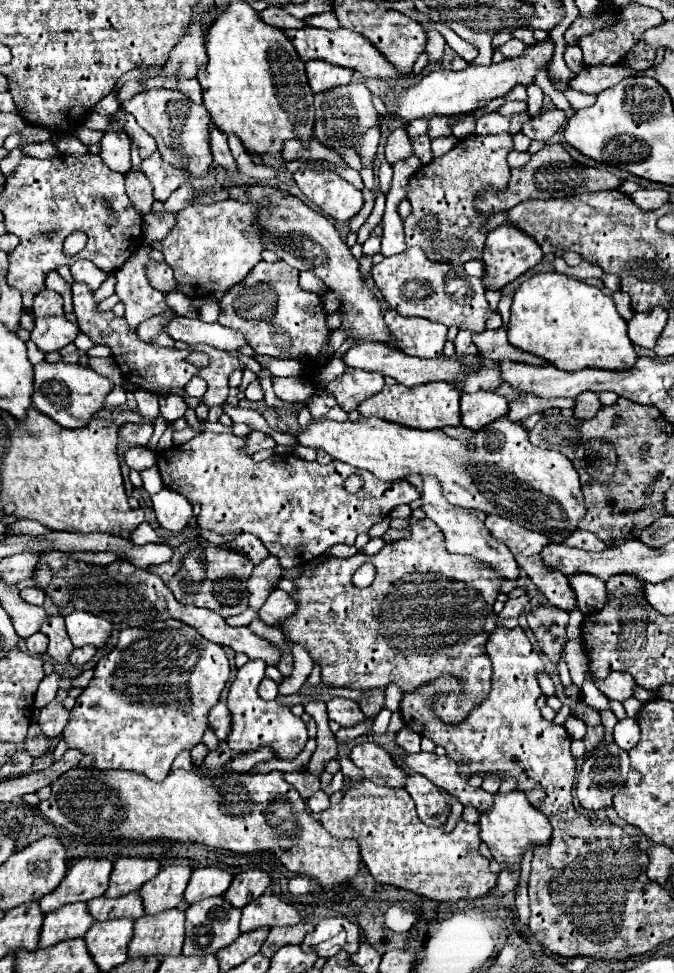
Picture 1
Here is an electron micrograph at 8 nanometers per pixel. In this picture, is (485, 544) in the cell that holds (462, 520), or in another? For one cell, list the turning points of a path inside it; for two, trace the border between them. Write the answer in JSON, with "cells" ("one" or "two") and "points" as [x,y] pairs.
{"cells":"one","points":[[476,533]]}

